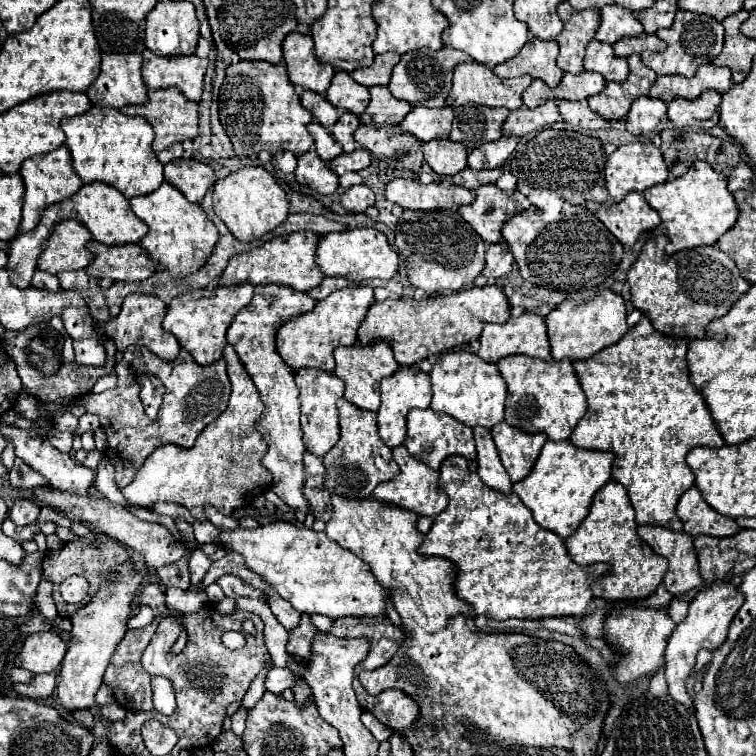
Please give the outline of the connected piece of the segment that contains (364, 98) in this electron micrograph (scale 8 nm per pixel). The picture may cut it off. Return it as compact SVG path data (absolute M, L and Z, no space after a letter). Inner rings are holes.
M337 71L325 97L339 109L361 115L369 105L369 89L355 83L349 73Z

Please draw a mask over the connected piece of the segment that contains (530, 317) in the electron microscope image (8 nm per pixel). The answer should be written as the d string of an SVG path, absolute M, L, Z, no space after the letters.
M523 313L519 317L511 317L507 323L487 323L483 327L479 343L481 347L477 355L489 363L497 363L499 359L509 357L509 355L529 355L537 359L551 359L545 319L535 313Z

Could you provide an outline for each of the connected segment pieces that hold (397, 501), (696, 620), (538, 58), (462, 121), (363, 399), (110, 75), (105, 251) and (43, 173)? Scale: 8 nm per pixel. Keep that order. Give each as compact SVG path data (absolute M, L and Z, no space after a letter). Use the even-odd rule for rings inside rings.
M399 445L399 447L393 449L393 459L397 461L397 465L401 469L399 475L395 479L391 479L391 481L385 481L385 483L377 485L375 491L373 491L373 497L377 497L379 501L387 501L387 503L405 507L405 509L413 509L419 515L429 515L429 517L439 515L449 503L443 489L439 489L439 471L423 465L421 461L415 461L407 453L405 445Z
M715 581L715 585L705 585L695 599L689 603L687 617L675 627L675 631L667 639L665 647L665 679L669 685L669 695L687 705L693 707L691 695L687 693L687 679L695 673L695 657L701 649L717 649L727 639L727 629L737 613L737 609L743 605L743 593L739 587L731 581Z
M529 39L523 49L517 53L517 57L499 63L493 71L501 79L517 77L517 75L531 75L533 79L545 81L549 87L557 87L563 71L557 67L555 57L559 53L559 47L555 41L543 41L543 39Z
M485 105L457 107L449 139L463 143L467 149L477 149L479 145L491 143L501 137L501 125L509 113L509 109Z
M377 341L373 345L353 345L353 347L337 347L335 349L335 375L339 375L345 381L345 399L353 405L377 411L379 409L379 383L383 377L389 377L399 369L399 363L395 361L391 347L383 341Z
M141 53L129 55L101 55L101 73L87 89L93 105L125 107L143 105L147 101L147 87L143 85L143 57Z
M91 241L91 243L87 243L87 249L91 249L95 259L85 271L91 277L97 277L97 279L109 277L113 281L143 281L143 279L151 277L159 269L159 263L151 261L151 257L147 257L147 251L141 245L109 247L109 245L99 245L99 241Z
M61 145L61 149L53 149L47 155L39 155L39 157L31 157L27 161L23 161L21 165L21 177L25 181L25 205L23 205L23 221L21 221L21 233L23 231L31 231L37 223L41 213L65 199L71 197L75 193L75 189L79 189L83 185L83 181L79 181L79 177L75 177L75 169L71 169L71 155L67 153L67 145Z

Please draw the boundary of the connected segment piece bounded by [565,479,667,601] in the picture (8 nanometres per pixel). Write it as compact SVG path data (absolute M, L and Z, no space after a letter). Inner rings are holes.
M613 479L597 491L587 517L573 531L573 535L565 539L565 545L578 565L591 565L599 561L611 565L611 569L591 585L593 595L607 601L645 599L657 589L667 571L667 561L663 561L663 557L659 557L649 545L643 545L643 541L639 541L635 511L631 507L627 491Z

